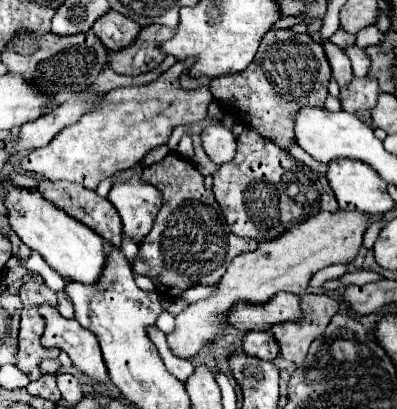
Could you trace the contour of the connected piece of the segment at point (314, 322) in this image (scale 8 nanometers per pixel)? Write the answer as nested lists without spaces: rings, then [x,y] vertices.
[[[304,295],[302,297],[302,307],[304,307],[304,321],[300,323],[278,323],[272,327],[274,339],[280,345],[282,357],[302,365],[310,343],[320,337],[330,323],[330,319],[338,313],[340,303],[328,295]]]

